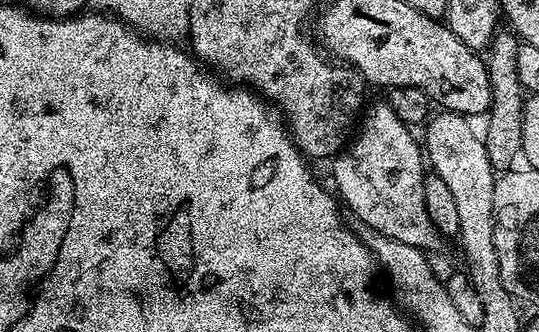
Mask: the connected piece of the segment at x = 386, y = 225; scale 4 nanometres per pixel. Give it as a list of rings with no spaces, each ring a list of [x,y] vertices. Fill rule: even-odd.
[[[387,101],[369,103],[364,112],[365,116],[361,119],[355,134],[349,139],[348,145],[331,163],[335,184],[333,187],[339,199],[343,203],[346,202],[367,229],[377,231],[390,239],[402,240],[402,244],[410,244],[430,254],[440,251],[446,240],[426,211],[424,184],[426,162],[419,141],[414,140],[413,131],[396,116],[396,112]]]

